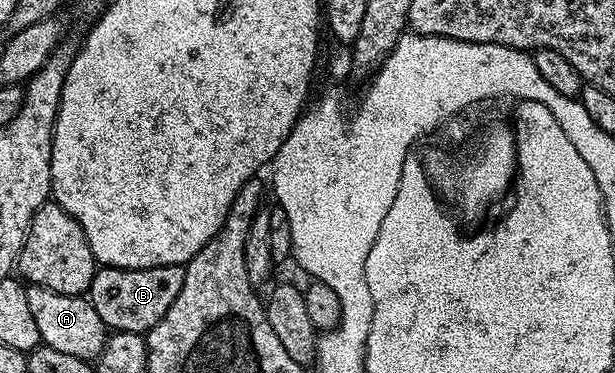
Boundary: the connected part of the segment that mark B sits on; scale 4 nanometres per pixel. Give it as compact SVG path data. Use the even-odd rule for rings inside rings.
M166 265L131 271L125 267L101 266L92 278L90 298L104 326L116 333L147 333L163 319L178 297L184 280L184 267Z

